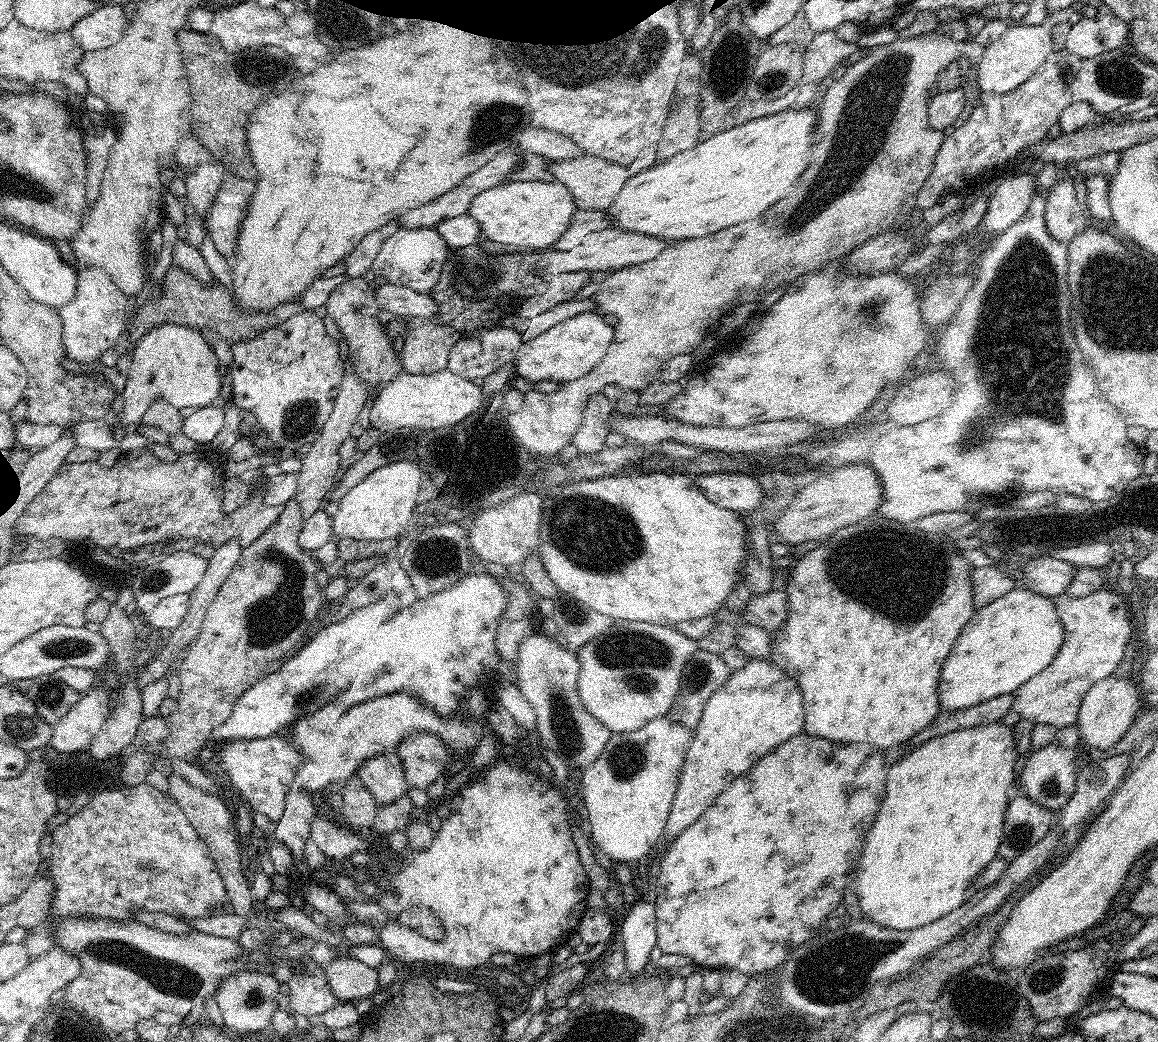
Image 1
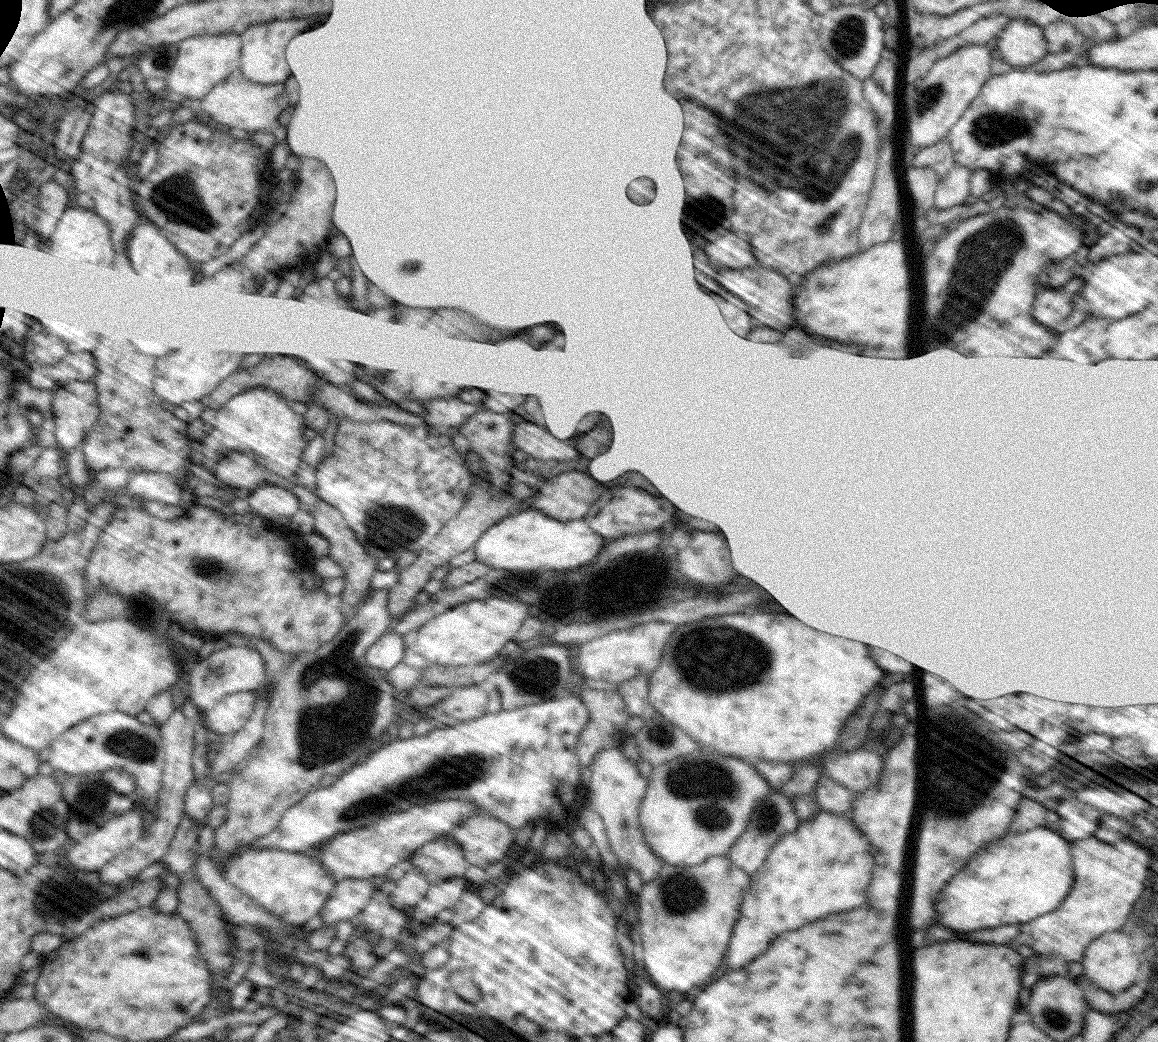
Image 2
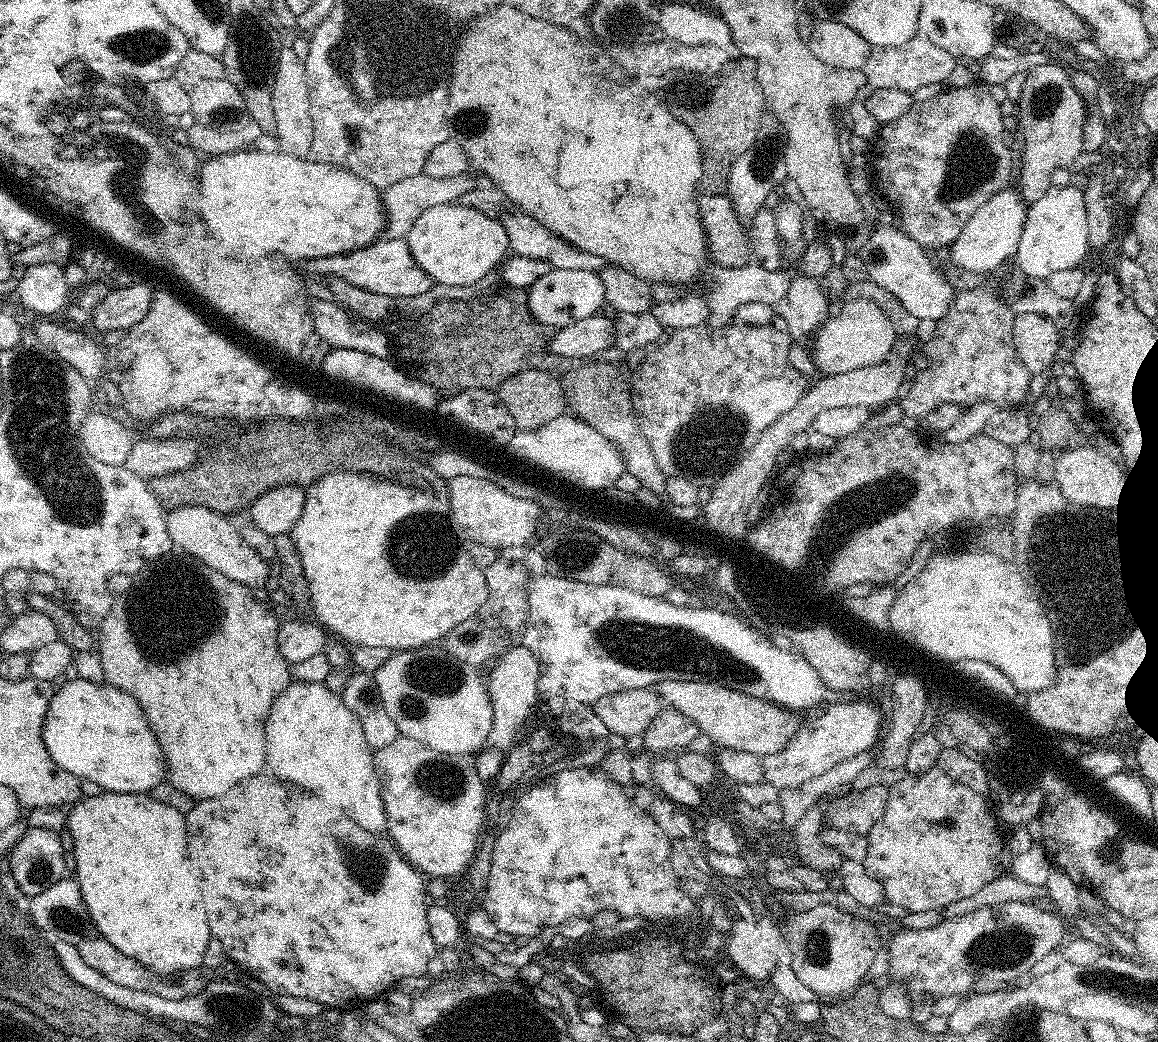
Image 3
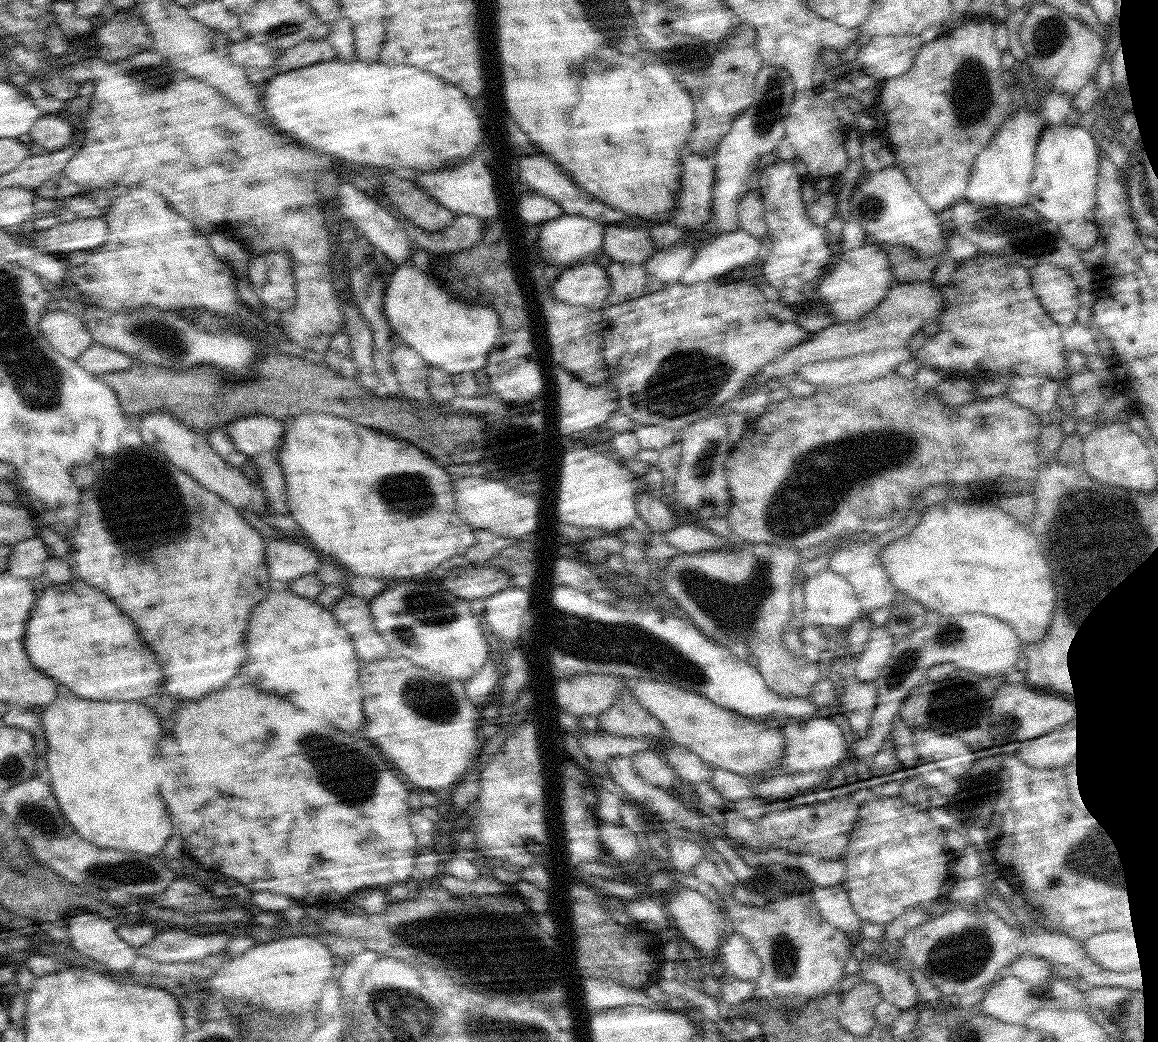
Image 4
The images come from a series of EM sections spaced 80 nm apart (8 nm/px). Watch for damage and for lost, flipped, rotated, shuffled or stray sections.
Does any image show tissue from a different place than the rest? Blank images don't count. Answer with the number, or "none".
none

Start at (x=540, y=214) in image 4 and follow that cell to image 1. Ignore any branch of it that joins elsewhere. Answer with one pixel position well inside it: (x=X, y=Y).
(x=460, y=231)

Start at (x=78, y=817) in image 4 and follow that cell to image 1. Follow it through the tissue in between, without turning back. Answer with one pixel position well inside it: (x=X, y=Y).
(x=937, y=830)

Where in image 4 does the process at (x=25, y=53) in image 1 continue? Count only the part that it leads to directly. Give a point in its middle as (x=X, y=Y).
(x=912, y=12)

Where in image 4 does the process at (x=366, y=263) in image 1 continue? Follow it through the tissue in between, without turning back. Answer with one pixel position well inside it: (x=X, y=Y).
(x=623, y=243)

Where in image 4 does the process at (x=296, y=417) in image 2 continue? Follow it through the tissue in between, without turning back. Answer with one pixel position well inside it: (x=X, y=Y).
(x=854, y=290)

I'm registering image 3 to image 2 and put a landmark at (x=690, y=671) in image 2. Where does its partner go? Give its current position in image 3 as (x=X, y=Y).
(x=447, y=568)

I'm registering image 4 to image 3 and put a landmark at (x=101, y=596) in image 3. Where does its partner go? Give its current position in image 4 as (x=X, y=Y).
(x=72, y=490)

